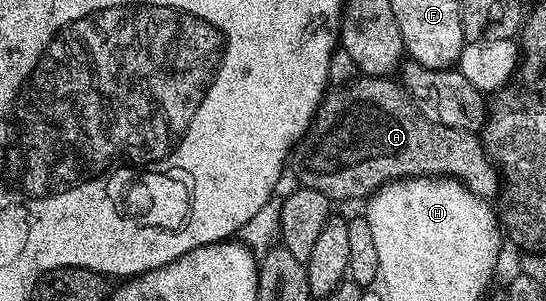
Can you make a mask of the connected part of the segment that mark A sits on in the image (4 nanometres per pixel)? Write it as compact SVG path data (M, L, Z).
M361 75L349 79L344 86L325 91L312 125L290 153L291 171L292 168L296 171L303 187L318 190L332 202L352 200L355 196L367 198L389 180L409 176L450 176L465 184L471 192L484 194L487 190L488 184L484 181L486 153L475 131L436 123L417 107L395 79Z

